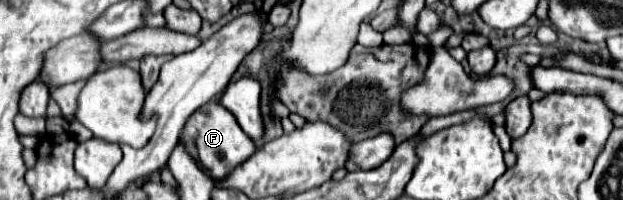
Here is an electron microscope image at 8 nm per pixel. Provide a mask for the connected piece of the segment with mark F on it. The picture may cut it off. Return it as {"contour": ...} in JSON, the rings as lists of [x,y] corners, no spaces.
{"contour":[[[208,102],[202,108],[198,108],[194,116],[190,116],[186,128],[182,130],[182,140],[186,140],[186,148],[190,148],[194,160],[198,160],[198,164],[202,164],[206,174],[214,180],[226,178],[238,164],[248,160],[256,150],[256,144],[250,140],[250,136],[246,136],[246,132],[242,132],[236,118],[218,102]]]}

